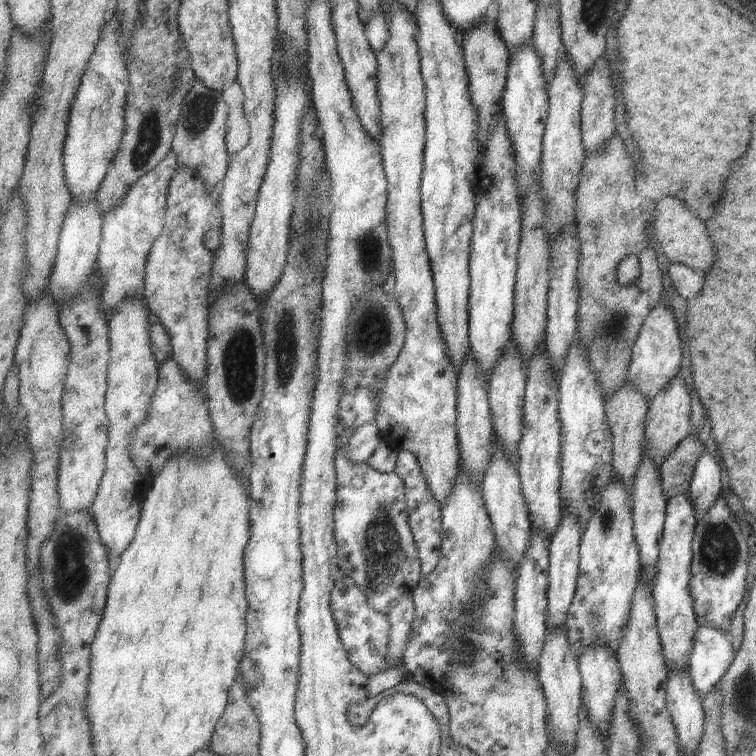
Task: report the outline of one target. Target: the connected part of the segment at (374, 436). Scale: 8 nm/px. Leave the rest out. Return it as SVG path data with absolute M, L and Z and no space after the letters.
M377 423L361 427L348 442L347 456L353 464L367 463L383 442Z

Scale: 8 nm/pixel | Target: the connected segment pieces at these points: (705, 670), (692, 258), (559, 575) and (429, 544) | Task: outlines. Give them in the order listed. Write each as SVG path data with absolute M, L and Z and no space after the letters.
M698 626L690 653L688 675L701 702L725 674L733 657L730 637L725 632L710 626Z
M663 198L654 204L652 234L663 248L670 263L681 263L700 274L704 274L714 261L715 248L708 237L703 221L699 220L676 198Z
M565 509L564 519L561 521L557 534L552 538L550 546L550 575L548 586L548 611L546 614L548 626L559 629L567 624L568 612L576 598L577 583L580 575L580 544L583 529L576 513Z
M399 451L398 461L394 470L405 483L406 499L408 500L408 513L411 528L418 547L420 548L420 561L422 566L422 578L431 574L442 559L442 547L444 542L443 505L433 496L429 490L428 481L425 478L418 458L410 451Z

